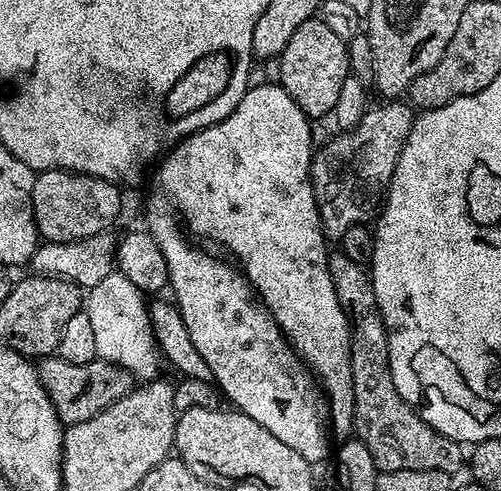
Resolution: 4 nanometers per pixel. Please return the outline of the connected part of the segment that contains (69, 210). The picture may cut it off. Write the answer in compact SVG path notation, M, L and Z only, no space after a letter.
M43 169L32 187L34 222L42 241L68 243L88 239L88 235L105 233L122 209L119 186L92 175L72 173L69 169Z

